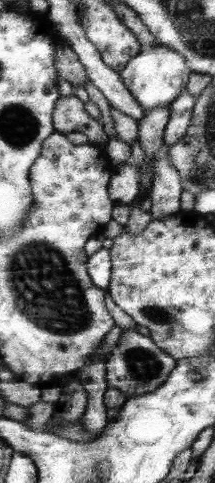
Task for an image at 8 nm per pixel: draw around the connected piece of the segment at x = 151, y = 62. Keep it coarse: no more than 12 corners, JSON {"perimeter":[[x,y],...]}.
{"perimeter":[[142,49],[121,71],[146,112],[170,106],[193,71],[181,52]]}

